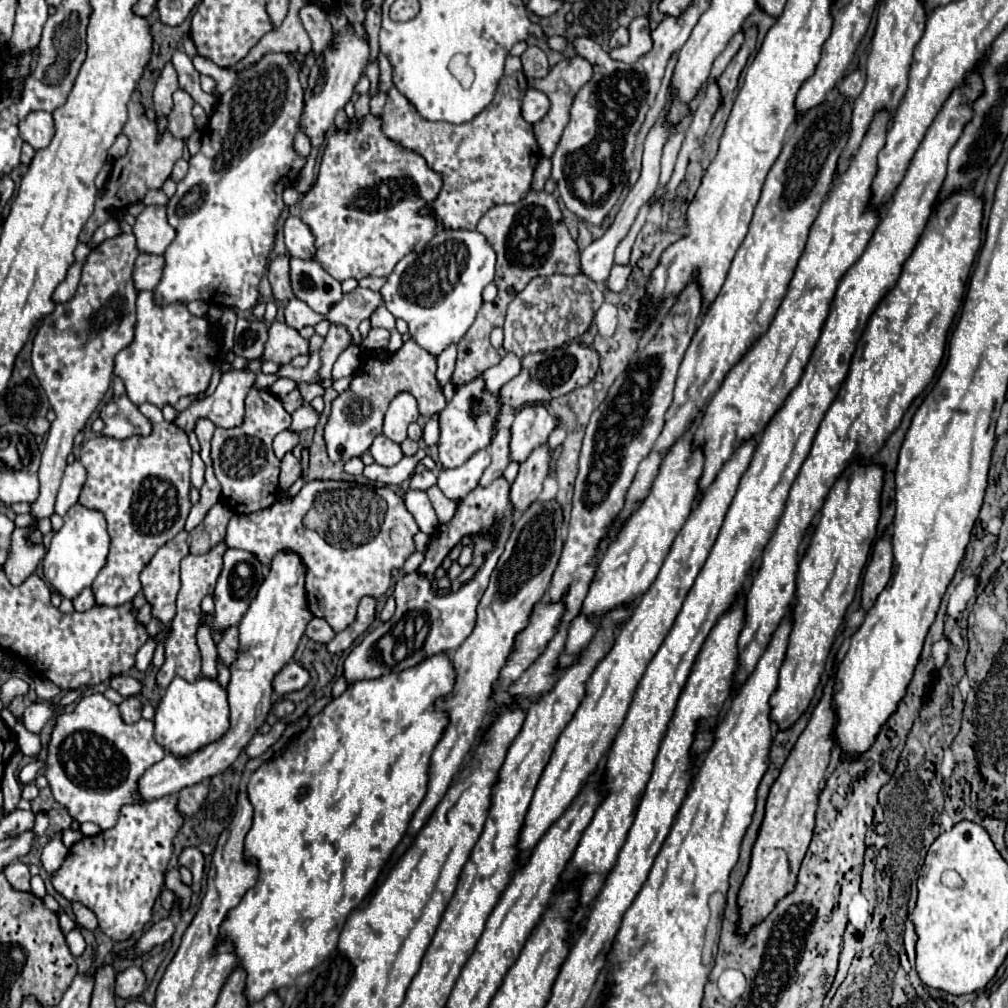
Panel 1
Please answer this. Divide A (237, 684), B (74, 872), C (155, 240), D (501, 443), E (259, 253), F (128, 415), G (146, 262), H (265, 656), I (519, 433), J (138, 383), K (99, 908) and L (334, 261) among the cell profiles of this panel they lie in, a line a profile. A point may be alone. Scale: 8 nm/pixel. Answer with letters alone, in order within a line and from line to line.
A H
B K
C
D
E
F
G
I
J
L

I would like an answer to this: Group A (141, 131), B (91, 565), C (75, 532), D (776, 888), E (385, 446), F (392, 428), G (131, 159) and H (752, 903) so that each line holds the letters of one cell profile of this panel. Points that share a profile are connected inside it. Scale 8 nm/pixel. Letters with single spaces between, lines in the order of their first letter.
A G
B C
D H
E
F

